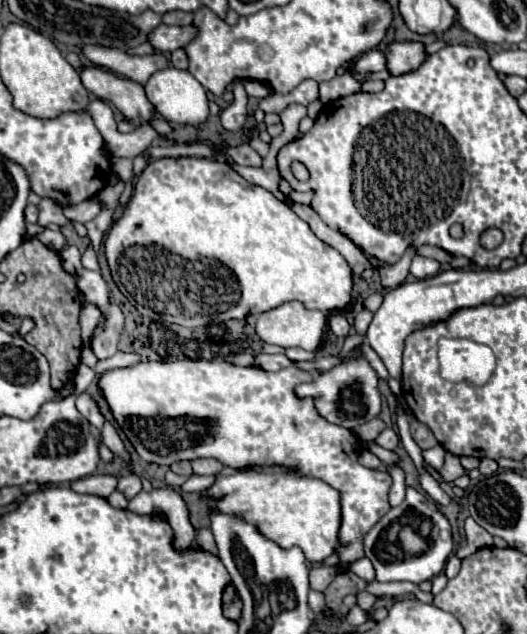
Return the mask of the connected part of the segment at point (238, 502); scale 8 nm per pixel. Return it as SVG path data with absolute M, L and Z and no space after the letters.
M238 472L216 478L216 482L200 494L208 498L212 512L236 514L236 518L252 522L260 534L276 542L280 548L302 548L306 562L310 564L328 558L338 544L340 494L322 480L300 478L292 472Z

